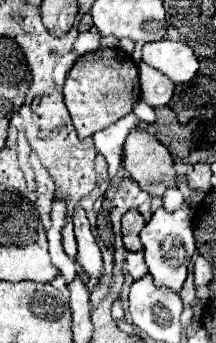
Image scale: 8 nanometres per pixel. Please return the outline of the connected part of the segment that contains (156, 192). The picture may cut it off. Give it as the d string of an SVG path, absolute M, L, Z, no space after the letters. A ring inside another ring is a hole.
M132 130L124 142L124 168L152 198L164 198L168 188L178 188L178 174L170 152L150 134Z

